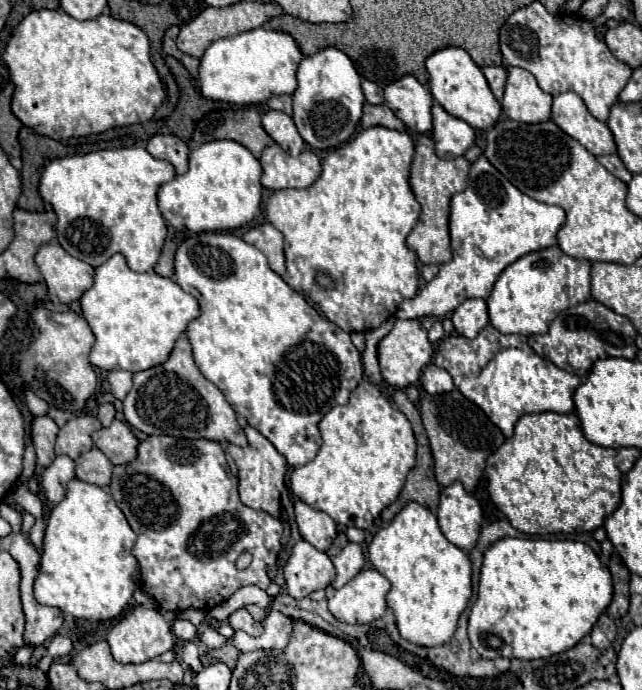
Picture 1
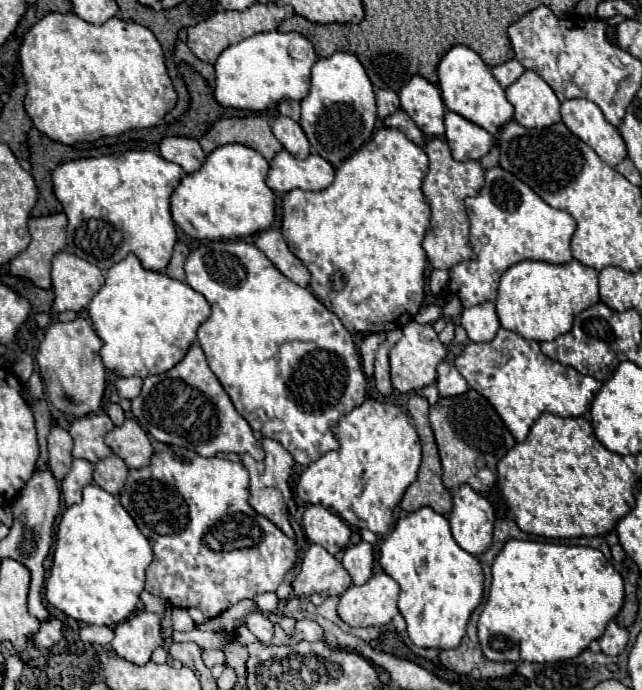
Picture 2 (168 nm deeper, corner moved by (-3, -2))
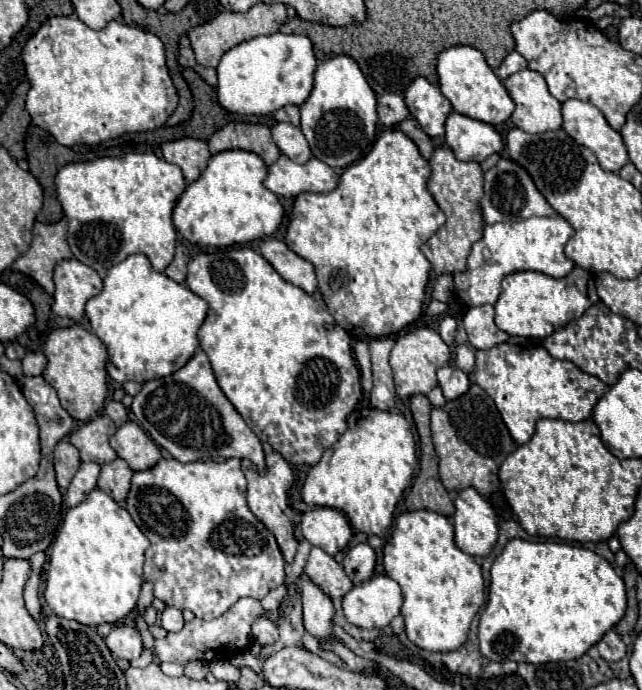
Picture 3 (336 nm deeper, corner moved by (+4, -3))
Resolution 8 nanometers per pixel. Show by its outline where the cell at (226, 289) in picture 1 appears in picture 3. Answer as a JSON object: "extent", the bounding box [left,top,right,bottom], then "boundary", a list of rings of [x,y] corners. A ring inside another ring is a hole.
{"extent":[187,247,361,465],"boundary":[[[233,247],[233,249],[219,249],[217,253],[199,253],[197,257],[193,257],[189,261],[187,267],[187,287],[197,293],[201,299],[207,301],[209,311],[207,311],[207,319],[203,321],[197,339],[201,349],[209,355],[213,373],[217,375],[217,383],[221,387],[221,391],[225,391],[225,397],[233,403],[233,407],[237,407],[237,413],[245,419],[245,423],[249,423],[249,427],[253,427],[253,433],[261,439],[267,441],[275,451],[279,451],[291,465],[315,465],[323,451],[333,447],[335,441],[339,441],[339,437],[345,433],[347,429],[347,415],[355,409],[357,401],[361,399],[361,375],[359,375],[359,367],[355,363],[353,351],[351,351],[351,337],[347,331],[343,331],[337,321],[319,307],[319,303],[307,295],[303,289],[287,283],[273,267],[267,259],[263,259],[259,253],[255,253],[249,247]]]}

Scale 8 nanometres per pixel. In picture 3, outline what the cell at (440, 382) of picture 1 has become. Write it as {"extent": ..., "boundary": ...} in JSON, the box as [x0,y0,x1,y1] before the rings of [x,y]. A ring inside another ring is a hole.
{"extent":[437,365,471,399],"boundary":[[[443,365],[441,369],[437,369],[437,379],[439,379],[439,387],[441,387],[445,399],[461,397],[463,393],[467,393],[467,389],[471,385],[467,375],[453,365]]]}

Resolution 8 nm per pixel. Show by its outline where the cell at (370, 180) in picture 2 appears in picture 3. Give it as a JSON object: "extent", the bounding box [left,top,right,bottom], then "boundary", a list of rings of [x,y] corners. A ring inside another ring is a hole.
{"extent":[285,129,445,339],"boundary":[[[385,129],[365,157],[345,167],[335,191],[301,193],[295,197],[285,243],[299,257],[313,263],[319,293],[327,303],[327,311],[349,335],[357,339],[399,333],[423,311],[431,265],[419,247],[445,223],[443,211],[425,187],[429,175],[431,167],[421,157],[417,145],[403,131]]]}

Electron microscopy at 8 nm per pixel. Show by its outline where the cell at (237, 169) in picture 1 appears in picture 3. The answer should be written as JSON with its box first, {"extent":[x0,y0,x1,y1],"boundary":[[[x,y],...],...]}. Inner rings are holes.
{"extent":[173,151,283,247],"boundary":[[[221,151],[217,155],[213,155],[205,167],[205,171],[201,173],[201,177],[197,181],[193,181],[191,185],[185,187],[185,191],[181,193],[181,197],[177,199],[177,205],[173,209],[173,225],[176,230],[183,235],[187,241],[195,243],[195,245],[207,245],[207,247],[229,247],[229,245],[237,245],[237,243],[249,243],[253,239],[263,239],[265,235],[273,235],[277,231],[277,227],[281,225],[281,219],[283,219],[283,207],[277,199],[275,193],[271,193],[265,185],[263,185],[263,179],[267,175],[267,165],[263,163],[263,159],[257,155],[257,153],[251,153],[251,151]]]}

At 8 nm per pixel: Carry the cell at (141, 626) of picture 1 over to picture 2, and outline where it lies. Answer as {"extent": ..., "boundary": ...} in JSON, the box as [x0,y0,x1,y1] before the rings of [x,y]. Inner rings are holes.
{"extent":[110,612,164,666],"boundary":[[[140,612],[140,614],[136,614],[136,616],[120,622],[114,632],[116,632],[116,636],[114,636],[114,640],[112,640],[110,644],[112,644],[112,648],[116,650],[116,654],[118,654],[120,658],[132,662],[132,664],[138,664],[138,666],[146,664],[146,662],[150,660],[150,654],[152,654],[158,646],[164,646],[164,640],[162,640],[162,636],[160,636],[160,616],[150,614],[150,612]]]}

